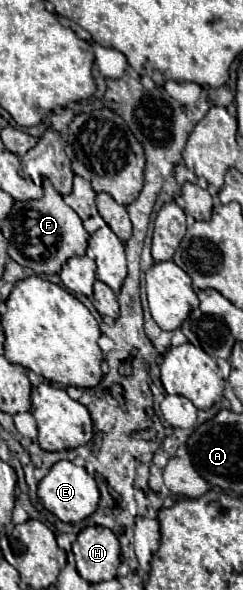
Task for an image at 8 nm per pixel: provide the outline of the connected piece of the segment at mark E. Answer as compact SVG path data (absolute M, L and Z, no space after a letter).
M62 460L58 462L58 466L50 468L50 472L38 484L38 496L48 512L58 516L62 522L70 522L70 524L82 522L84 518L92 516L100 502L100 492L94 478L84 468L72 464L70 460Z

